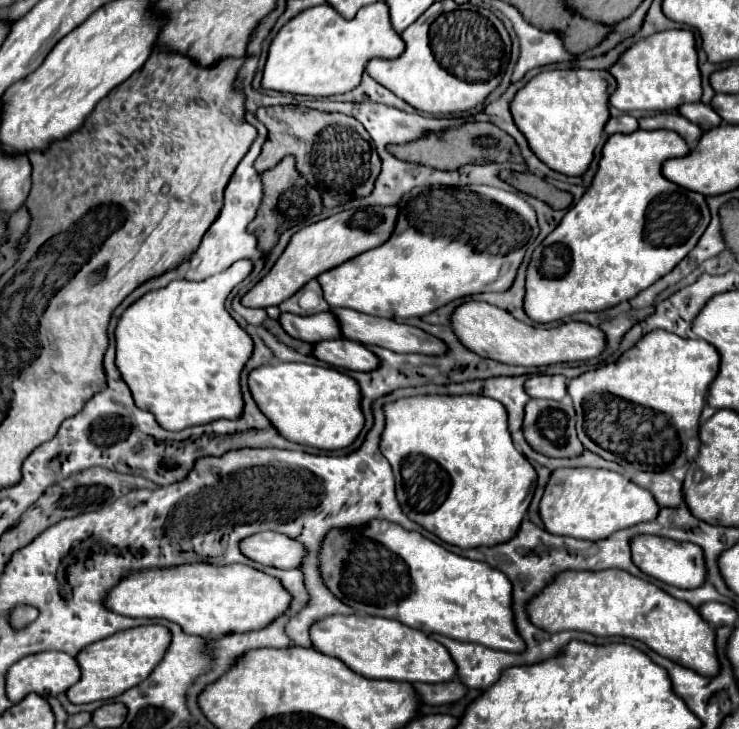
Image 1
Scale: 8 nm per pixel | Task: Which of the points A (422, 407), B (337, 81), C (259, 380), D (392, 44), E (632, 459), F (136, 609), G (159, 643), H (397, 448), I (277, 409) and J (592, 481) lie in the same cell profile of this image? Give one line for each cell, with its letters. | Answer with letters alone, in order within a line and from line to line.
A H
B D
C I
E
F
G
J

